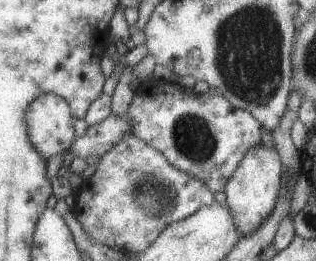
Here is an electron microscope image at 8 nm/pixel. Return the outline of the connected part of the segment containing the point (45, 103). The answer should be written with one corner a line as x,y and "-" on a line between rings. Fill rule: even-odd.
43,94
31,104
28,122
32,140
47,159
74,147
75,115
66,97

